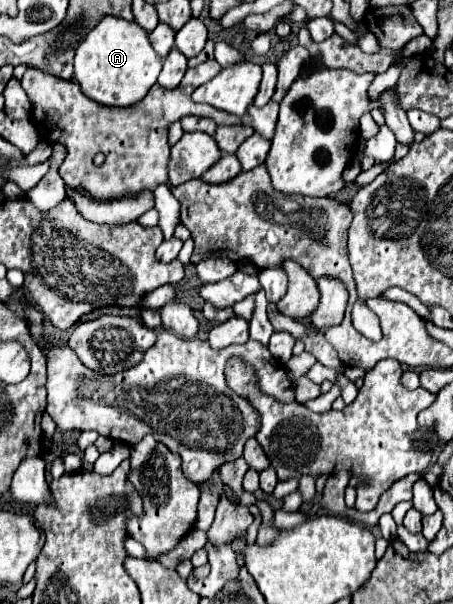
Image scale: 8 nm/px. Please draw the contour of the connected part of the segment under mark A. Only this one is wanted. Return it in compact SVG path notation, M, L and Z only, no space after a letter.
M108 17L102 19L102 23L98 23L98 27L80 43L74 69L74 81L82 87L86 97L106 107L132 107L144 99L156 83L162 69L162 57L152 51L148 33L138 27L136 21Z

